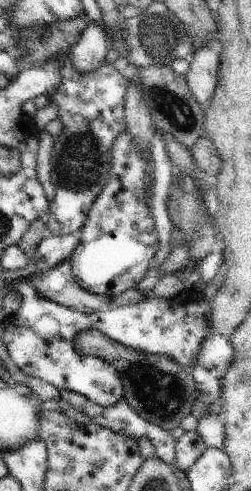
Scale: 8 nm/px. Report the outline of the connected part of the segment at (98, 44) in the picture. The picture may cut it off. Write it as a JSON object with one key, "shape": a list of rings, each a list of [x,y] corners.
{"shape":[[[92,23],[70,52],[73,68],[82,75],[96,71],[106,62],[109,38],[102,24]]]}

